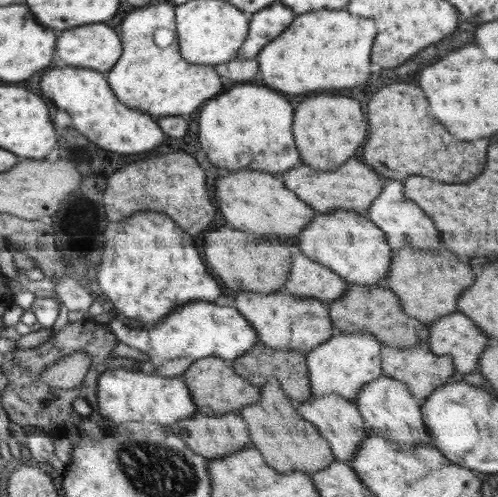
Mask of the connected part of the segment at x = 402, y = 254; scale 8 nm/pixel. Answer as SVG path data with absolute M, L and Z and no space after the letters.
M427 248L394 249L388 275L380 281L380 286L389 289L400 299L404 312L422 323L432 323L436 318L457 312L458 298L476 281L476 274L464 262L460 262L448 250L428 250Z

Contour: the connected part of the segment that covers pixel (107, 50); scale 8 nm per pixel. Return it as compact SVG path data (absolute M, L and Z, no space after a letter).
M95 23L96 26L78 26L72 30L64 30L60 34L60 44L56 46L57 55L62 65L85 67L106 73L116 65L123 54L123 44L120 44L118 34L106 23Z

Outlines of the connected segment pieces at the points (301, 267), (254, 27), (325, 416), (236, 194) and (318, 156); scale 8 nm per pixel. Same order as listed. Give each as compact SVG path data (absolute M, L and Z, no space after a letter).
M294 252L292 269L284 290L288 295L316 298L326 303L342 298L349 283L332 270L313 262L302 253Z
M280 2L256 11L251 16L248 34L237 52L237 58L255 58L266 44L290 26L295 15Z
M333 393L324 395L324 397L310 396L308 401L295 403L295 406L301 416L316 425L319 433L329 442L335 460L352 466L363 440L370 431L366 428L364 419L355 403Z
M233 170L226 176L218 177L216 206L227 224L240 231L260 235L276 235L284 239L284 245L295 251L300 231L315 217L313 208L300 200L296 193L284 186L279 176L261 170Z
M314 96L296 106L294 140L301 162L314 170L332 171L340 168L356 154L360 144L366 138L368 124L360 110L360 102L348 96Z

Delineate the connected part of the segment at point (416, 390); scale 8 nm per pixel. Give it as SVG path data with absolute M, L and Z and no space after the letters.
M421 342L412 348L394 348L381 344L381 371L385 376L404 382L418 402L428 399L433 390L451 382L456 376L453 358L448 354L436 356L428 342Z

